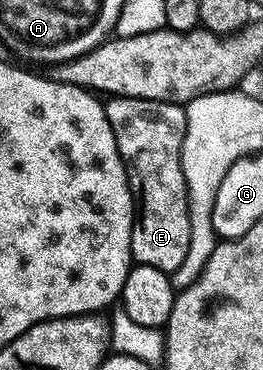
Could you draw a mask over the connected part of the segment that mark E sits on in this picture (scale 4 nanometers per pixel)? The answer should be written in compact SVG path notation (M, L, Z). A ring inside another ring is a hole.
M128 98L130 123L138 119L138 177L128 179L132 189L134 216L132 219L132 259L135 264L158 267L158 271L176 275L184 269L184 260L190 251L190 211L188 210L188 188L186 175L182 175L182 139L186 135L185 106L175 101L155 101L154 99Z

